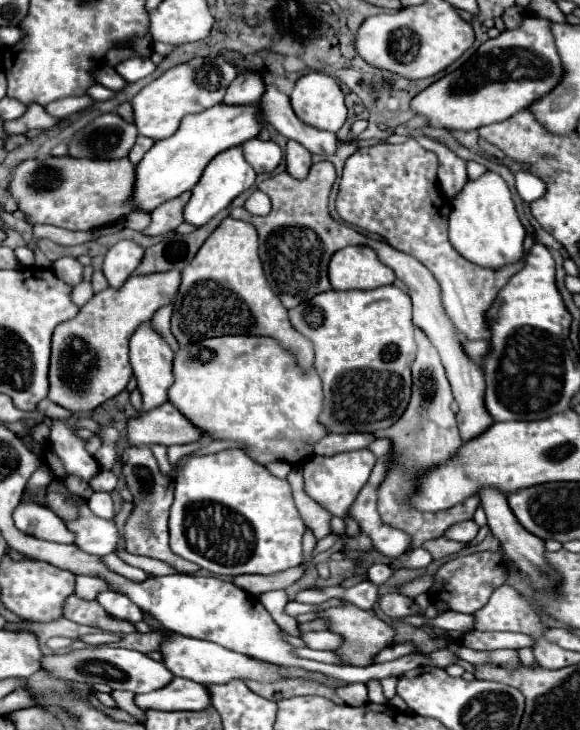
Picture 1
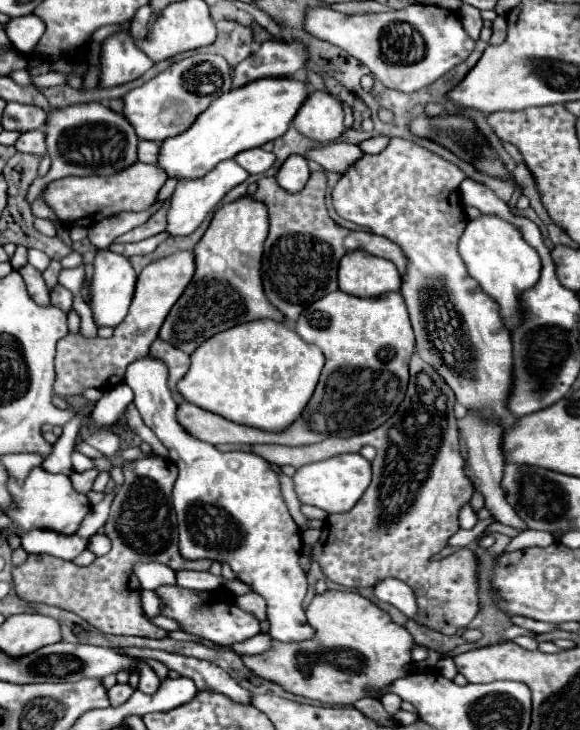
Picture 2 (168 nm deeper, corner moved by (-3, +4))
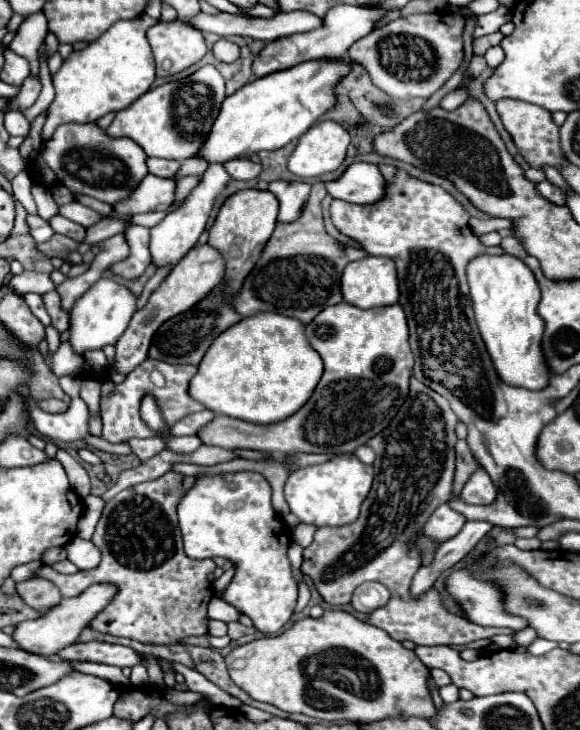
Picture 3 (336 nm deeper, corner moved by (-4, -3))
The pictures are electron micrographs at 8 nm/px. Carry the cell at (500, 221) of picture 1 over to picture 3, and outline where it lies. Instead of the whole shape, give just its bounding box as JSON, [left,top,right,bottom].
[468,254,552,390]

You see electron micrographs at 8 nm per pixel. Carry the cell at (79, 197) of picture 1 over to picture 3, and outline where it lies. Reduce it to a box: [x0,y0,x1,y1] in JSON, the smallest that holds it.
[114,174,176,214]

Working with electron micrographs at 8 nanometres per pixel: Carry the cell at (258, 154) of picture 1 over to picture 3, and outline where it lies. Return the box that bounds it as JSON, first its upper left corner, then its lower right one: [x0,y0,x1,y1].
[222,158,262,180]

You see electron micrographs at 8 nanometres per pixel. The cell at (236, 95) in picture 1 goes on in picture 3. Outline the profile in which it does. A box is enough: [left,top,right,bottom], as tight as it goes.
[252,6,390,76]

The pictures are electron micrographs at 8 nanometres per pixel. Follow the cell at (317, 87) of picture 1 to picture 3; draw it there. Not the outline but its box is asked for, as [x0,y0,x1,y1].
[288,120,350,178]

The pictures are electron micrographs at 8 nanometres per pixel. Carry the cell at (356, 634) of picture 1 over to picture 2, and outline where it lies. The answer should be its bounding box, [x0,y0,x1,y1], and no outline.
[243,589,413,705]

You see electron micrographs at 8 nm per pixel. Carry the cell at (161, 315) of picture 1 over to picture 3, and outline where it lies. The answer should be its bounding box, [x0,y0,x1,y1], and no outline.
[100,358,206,442]

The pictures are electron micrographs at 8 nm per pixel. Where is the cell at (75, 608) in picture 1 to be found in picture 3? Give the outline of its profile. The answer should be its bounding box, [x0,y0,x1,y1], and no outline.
[38,470,216,644]

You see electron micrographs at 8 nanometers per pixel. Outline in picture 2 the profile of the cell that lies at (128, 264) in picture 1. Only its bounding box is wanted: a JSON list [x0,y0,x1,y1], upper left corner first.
[91,249,137,327]

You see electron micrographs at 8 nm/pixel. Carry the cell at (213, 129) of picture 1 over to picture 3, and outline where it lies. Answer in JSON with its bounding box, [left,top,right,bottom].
[200,58,356,162]

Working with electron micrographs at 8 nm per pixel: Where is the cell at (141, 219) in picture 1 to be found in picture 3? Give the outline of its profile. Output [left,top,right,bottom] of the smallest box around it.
[174,156,208,180]

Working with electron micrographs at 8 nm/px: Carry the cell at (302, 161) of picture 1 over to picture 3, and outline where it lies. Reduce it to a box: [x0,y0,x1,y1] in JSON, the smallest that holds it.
[268,182,310,222]

